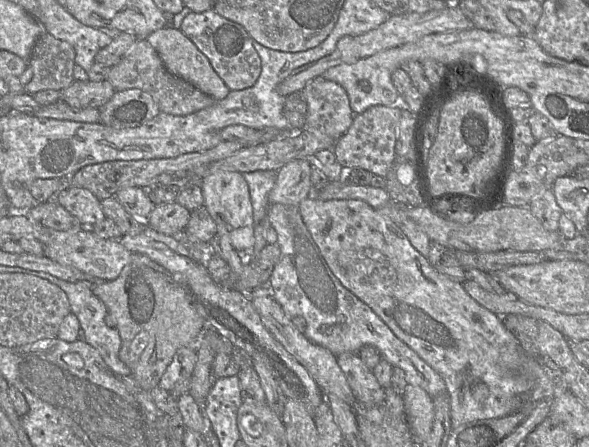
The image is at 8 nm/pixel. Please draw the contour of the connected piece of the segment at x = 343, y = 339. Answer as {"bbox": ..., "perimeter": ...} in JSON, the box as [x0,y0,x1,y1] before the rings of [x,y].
{"bbox":[243,172,446,397],"perimeter":[[[247,172],[243,173],[243,177],[249,188],[254,224],[258,225],[266,217],[277,234],[276,244],[281,255],[267,287],[288,317],[302,316],[305,319],[307,328],[304,335],[335,356],[345,352],[358,353],[361,347],[371,345],[392,367],[399,367],[404,371],[408,384],[422,388],[431,397],[445,393],[446,385],[441,376],[333,274],[303,222],[298,207],[268,203],[268,195],[275,185],[277,172]]]}

